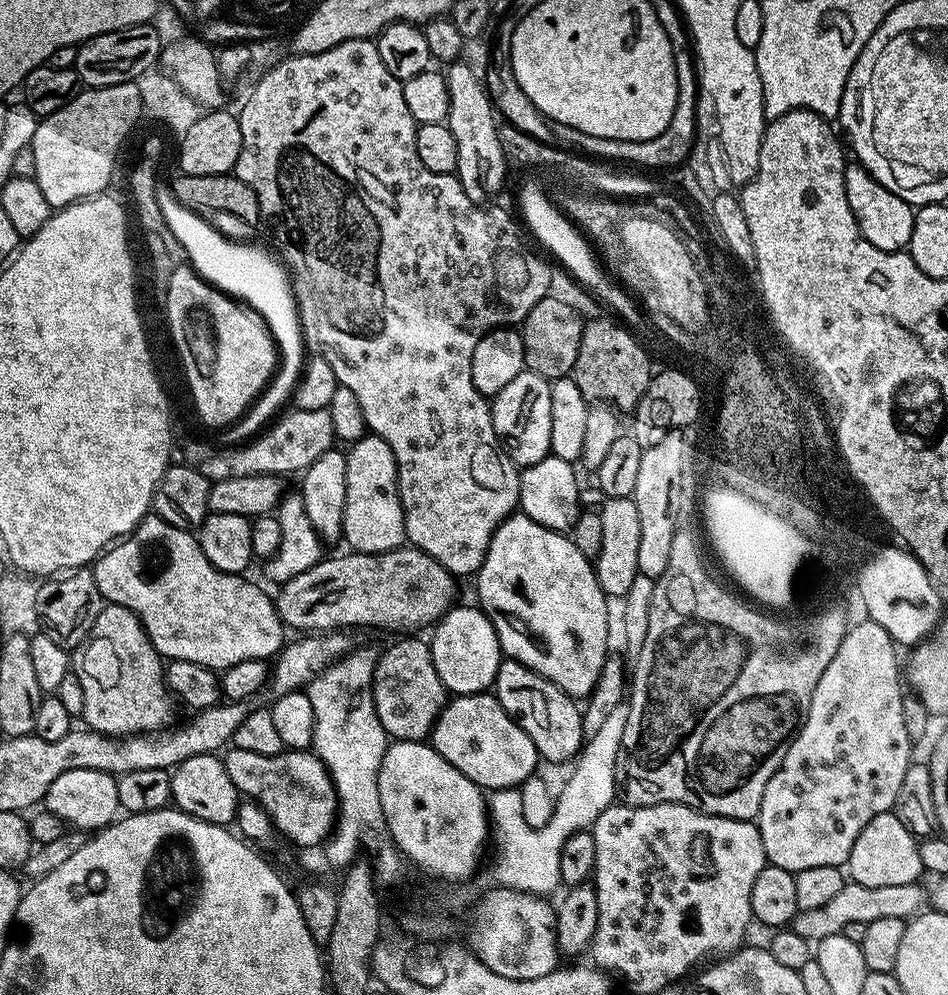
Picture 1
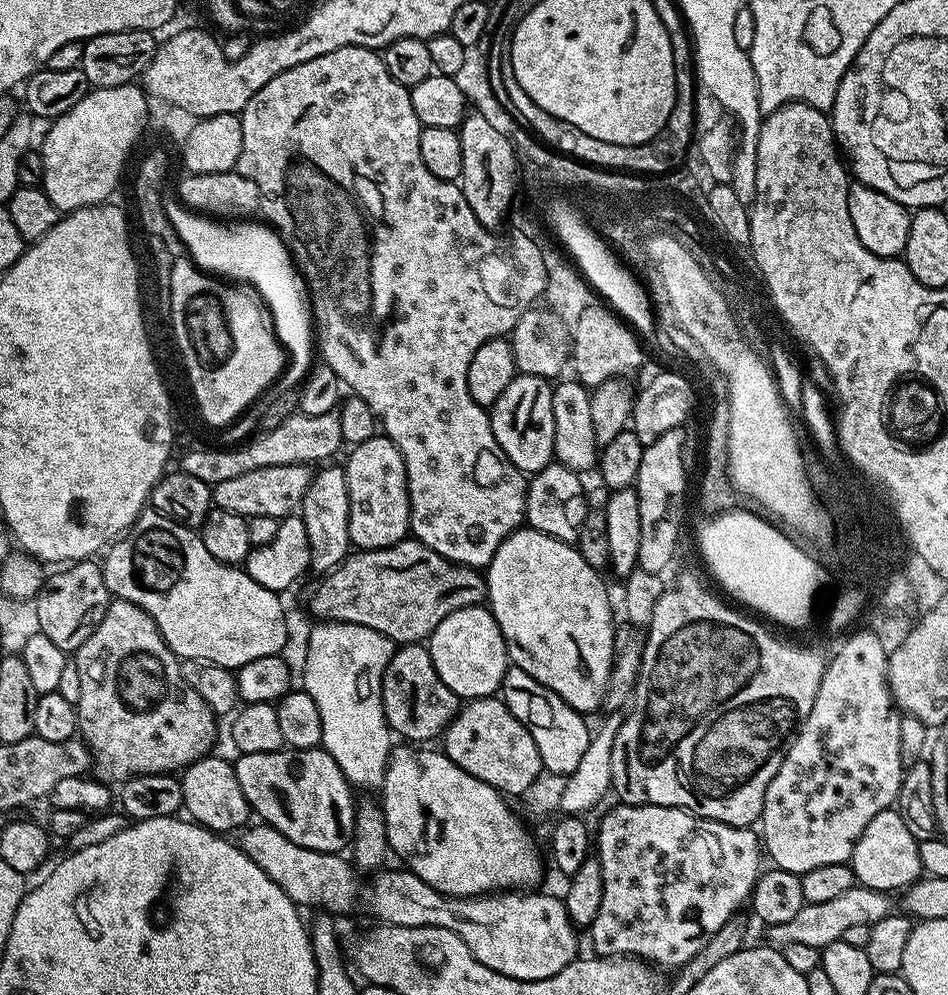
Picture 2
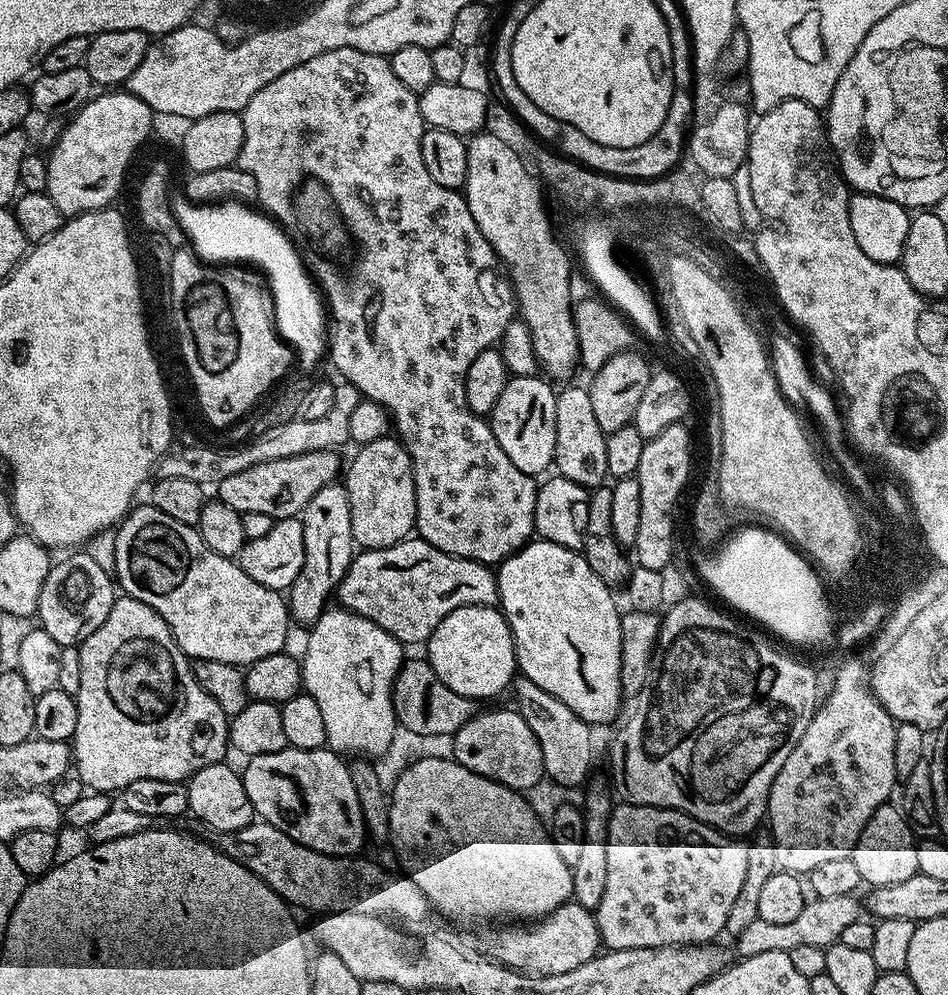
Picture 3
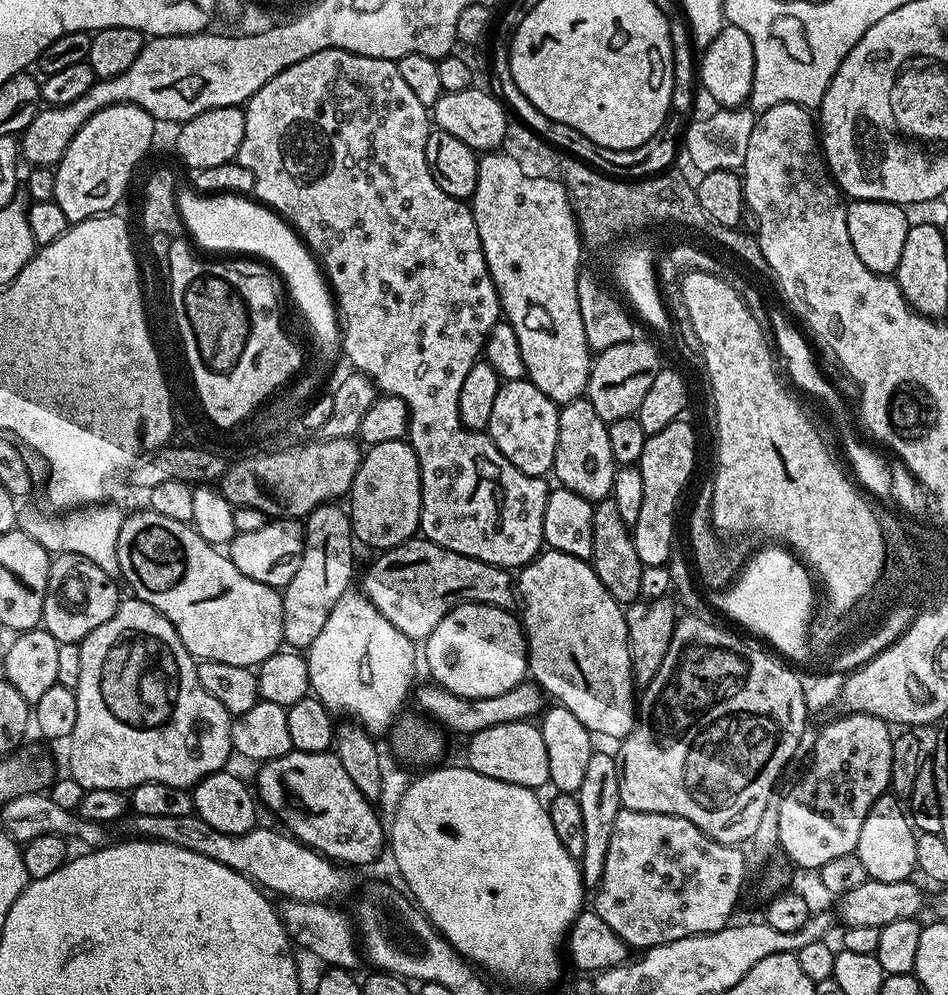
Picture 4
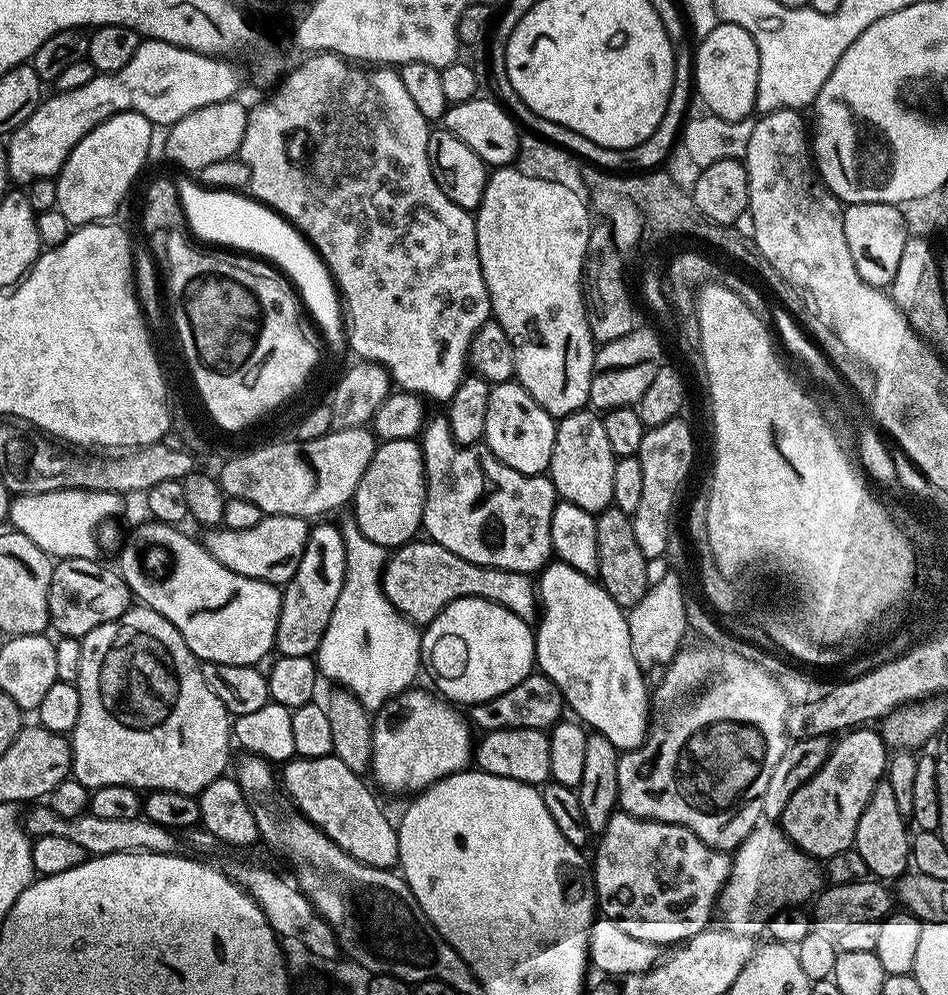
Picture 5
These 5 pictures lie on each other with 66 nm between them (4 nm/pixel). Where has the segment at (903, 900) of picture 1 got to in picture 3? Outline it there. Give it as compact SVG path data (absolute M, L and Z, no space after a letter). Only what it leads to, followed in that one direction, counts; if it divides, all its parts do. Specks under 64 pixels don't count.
M855 895L842 898L809 899L804 905L802 914L798 914L798 918L794 918L790 922L782 922L782 926L778 926L774 922L762 922L760 919L756 919L734 940L734 946L740 951L741 957L766 954L770 950L788 953L790 950L794 950L794 946L818 946L827 949L828 945L839 941L842 930L846 930L846 926L861 919L862 904L861 901L859 904L856 899Z

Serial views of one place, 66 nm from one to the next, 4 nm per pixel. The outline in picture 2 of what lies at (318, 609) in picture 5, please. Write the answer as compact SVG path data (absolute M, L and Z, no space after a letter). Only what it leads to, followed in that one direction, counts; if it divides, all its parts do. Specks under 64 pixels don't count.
M324 466L313 475L309 488L305 492L304 500L301 501L298 515L304 519L306 526L306 536L310 538L310 550L312 551L311 571L316 574L327 574L333 568L339 566L341 562L347 560L350 555L350 545L352 539L348 531L350 530L350 494L346 486L346 474L343 467L328 468L332 466Z

